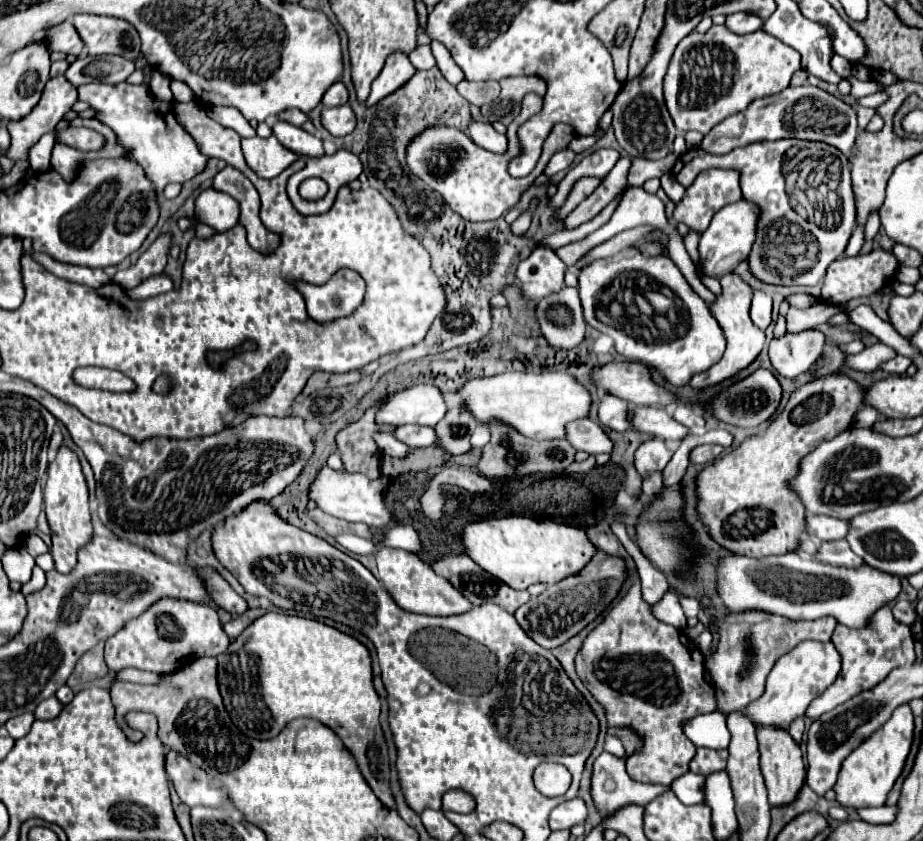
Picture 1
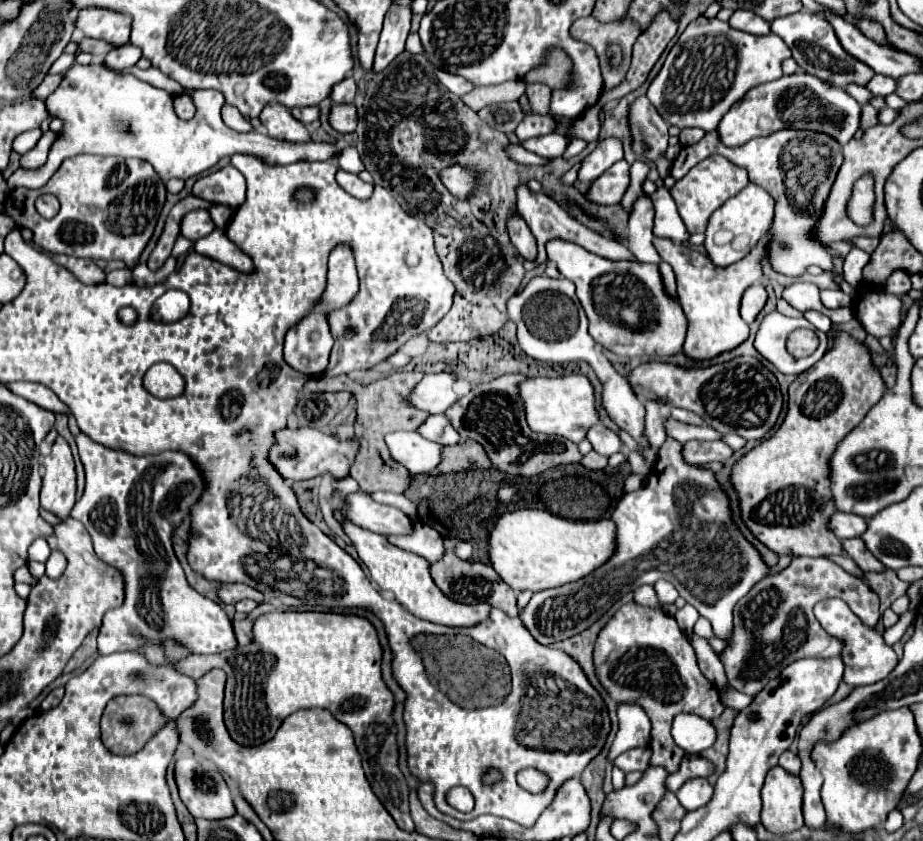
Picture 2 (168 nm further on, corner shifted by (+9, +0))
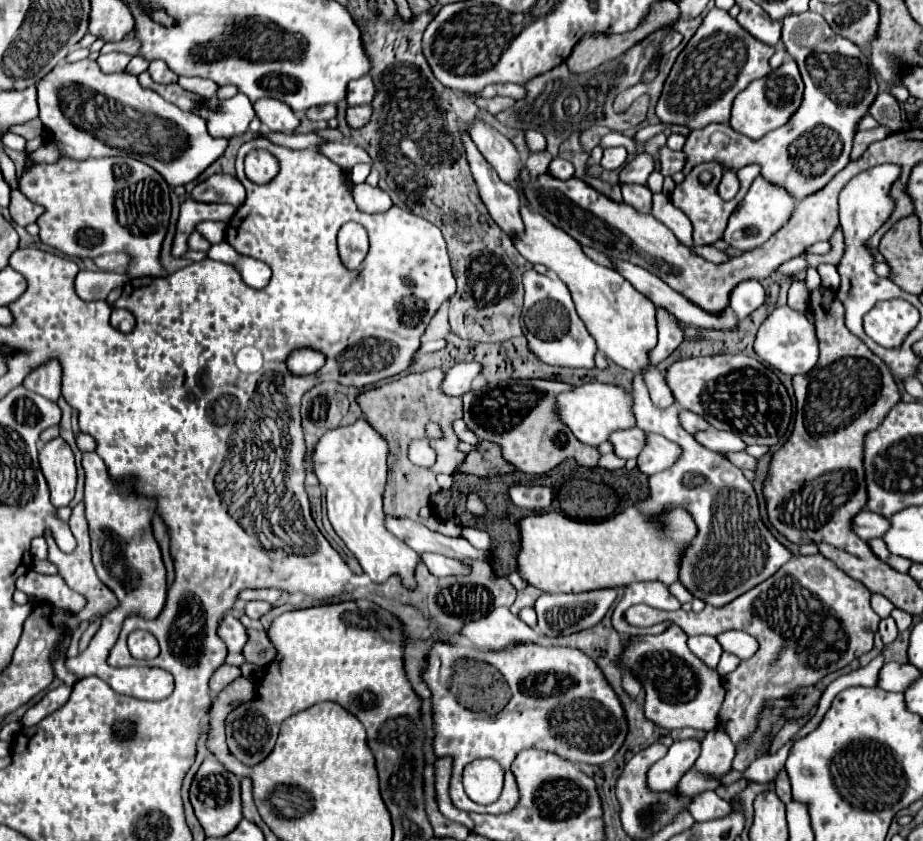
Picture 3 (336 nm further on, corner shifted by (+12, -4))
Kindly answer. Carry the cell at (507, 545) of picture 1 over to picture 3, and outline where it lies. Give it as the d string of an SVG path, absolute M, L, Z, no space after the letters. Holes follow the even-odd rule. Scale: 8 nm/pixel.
M628 507L622 513L604 519L600 523L574 521L556 511L536 513L520 519L518 531L520 531L520 549L516 555L518 573L530 587L536 587L544 593L582 593L600 587L624 587L634 581L658 579L664 585L678 581L680 553L684 545L688 545L688 541L694 537L696 525L692 517L682 509L670 511L656 525L654 521L648 521L642 513L638 513L634 507Z

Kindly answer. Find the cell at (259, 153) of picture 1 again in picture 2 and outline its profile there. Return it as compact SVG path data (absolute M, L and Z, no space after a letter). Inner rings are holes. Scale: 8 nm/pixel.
M73 63L59 83L59 87L47 97L45 105L51 117L63 121L63 129L51 145L47 163L41 169L25 171L17 169L7 179L9 190L18 187L43 187L57 167L67 157L75 155L117 155L117 157L137 157L155 167L161 179L179 177L187 181L189 177L201 175L213 167L219 159L231 157L235 153L259 155L269 163L295 163L295 161L333 161L339 155L339 149L333 143L325 141L307 141L291 143L275 139L263 133L239 133L229 129L221 119L221 105L225 97L215 89L196 90L190 94L196 106L193 119L183 121L173 111L173 97L157 89L135 75L109 71L101 63L79 65Z

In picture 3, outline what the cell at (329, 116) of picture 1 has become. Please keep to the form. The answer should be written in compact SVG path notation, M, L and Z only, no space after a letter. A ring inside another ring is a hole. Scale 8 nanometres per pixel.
M370 105L348 107L348 109L346 109L346 121L348 121L348 125L350 125L352 129L360 129L362 125L366 125L366 123L368 123L370 113L372 113Z

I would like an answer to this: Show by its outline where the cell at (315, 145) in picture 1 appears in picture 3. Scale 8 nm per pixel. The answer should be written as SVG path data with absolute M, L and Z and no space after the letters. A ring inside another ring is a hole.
M260 99L254 103L254 111L256 117L262 121L262 125L266 125L270 131L280 131L280 133L292 133L300 121L298 117L294 117L292 109L276 99Z

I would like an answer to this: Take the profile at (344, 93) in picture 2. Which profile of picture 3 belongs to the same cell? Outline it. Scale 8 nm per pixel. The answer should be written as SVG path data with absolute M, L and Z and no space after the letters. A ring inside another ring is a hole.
M366 75L366 77L360 77L352 83L348 83L348 91L346 91L346 103L348 105L366 105L372 101L374 97L374 83L372 79Z

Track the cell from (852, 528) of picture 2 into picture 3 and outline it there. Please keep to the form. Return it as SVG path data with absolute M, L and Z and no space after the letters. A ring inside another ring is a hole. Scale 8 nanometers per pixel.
M860 511L860 515L852 519L852 531L856 531L864 541L884 535L886 529L888 529L888 519L870 511Z

